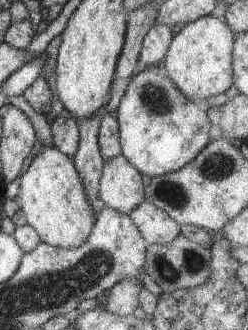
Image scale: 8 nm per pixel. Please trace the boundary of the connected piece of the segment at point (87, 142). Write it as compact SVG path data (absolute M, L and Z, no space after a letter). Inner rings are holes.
M103 109L86 119L76 119L79 125L80 139L78 149L72 156L75 168L84 184L88 203L95 215L98 215L106 207L98 193L99 181L105 163L99 148L98 130L104 114Z

